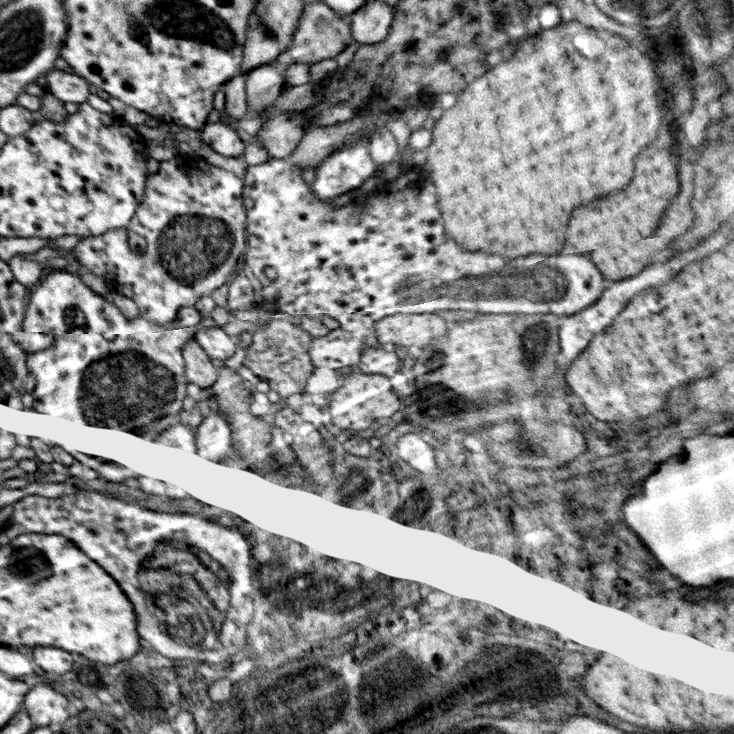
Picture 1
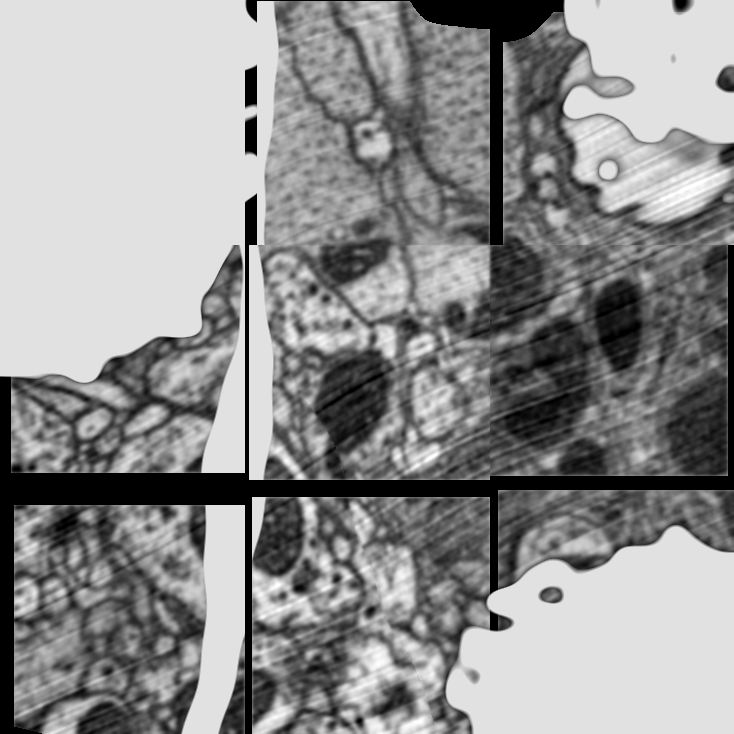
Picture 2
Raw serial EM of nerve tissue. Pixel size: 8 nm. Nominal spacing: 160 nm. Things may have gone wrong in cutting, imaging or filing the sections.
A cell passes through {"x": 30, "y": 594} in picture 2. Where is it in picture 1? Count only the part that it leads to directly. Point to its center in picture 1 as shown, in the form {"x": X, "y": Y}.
{"x": 68, "y": 87}

